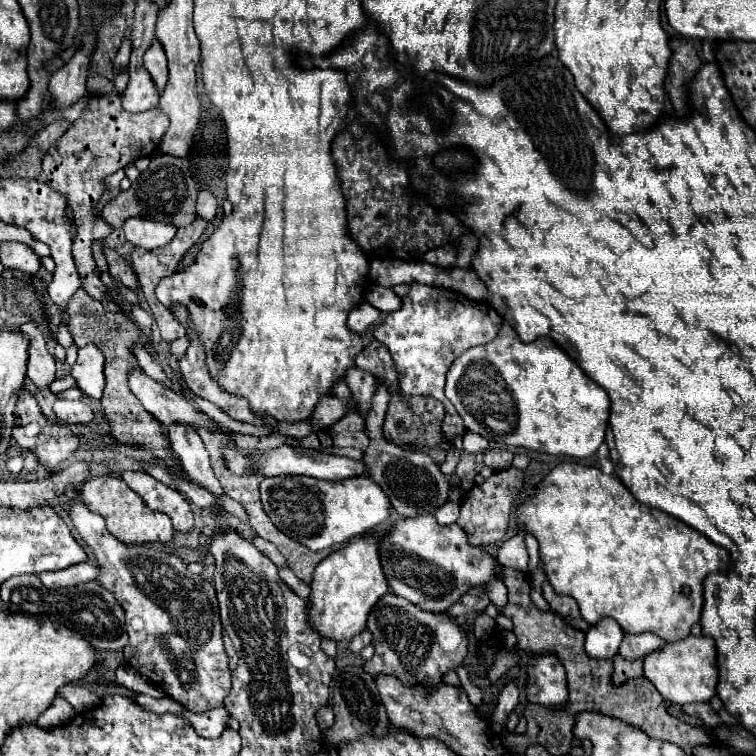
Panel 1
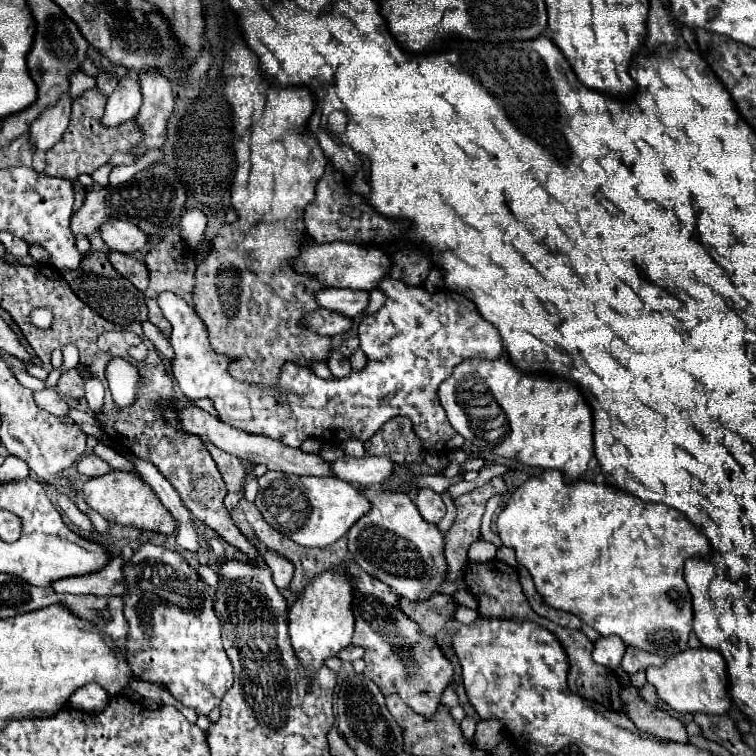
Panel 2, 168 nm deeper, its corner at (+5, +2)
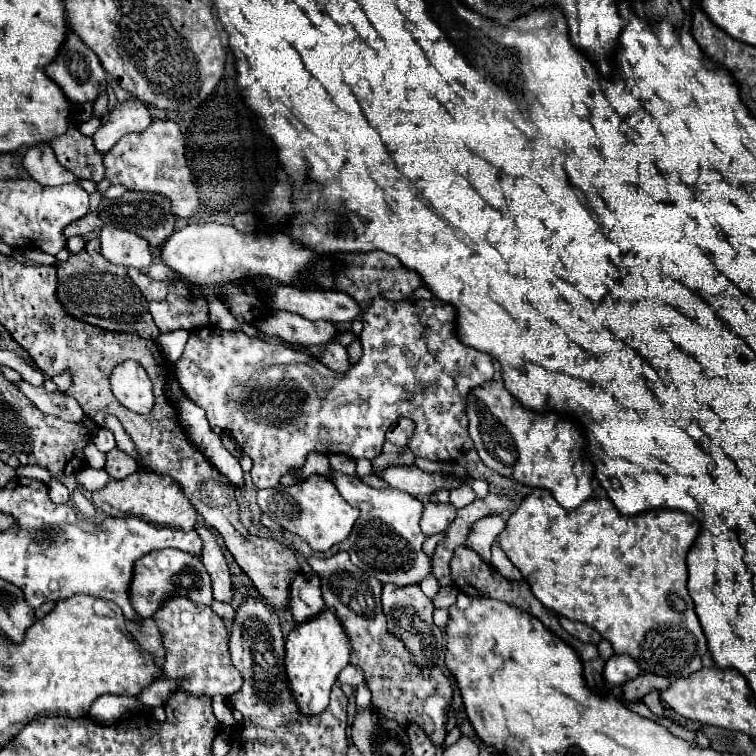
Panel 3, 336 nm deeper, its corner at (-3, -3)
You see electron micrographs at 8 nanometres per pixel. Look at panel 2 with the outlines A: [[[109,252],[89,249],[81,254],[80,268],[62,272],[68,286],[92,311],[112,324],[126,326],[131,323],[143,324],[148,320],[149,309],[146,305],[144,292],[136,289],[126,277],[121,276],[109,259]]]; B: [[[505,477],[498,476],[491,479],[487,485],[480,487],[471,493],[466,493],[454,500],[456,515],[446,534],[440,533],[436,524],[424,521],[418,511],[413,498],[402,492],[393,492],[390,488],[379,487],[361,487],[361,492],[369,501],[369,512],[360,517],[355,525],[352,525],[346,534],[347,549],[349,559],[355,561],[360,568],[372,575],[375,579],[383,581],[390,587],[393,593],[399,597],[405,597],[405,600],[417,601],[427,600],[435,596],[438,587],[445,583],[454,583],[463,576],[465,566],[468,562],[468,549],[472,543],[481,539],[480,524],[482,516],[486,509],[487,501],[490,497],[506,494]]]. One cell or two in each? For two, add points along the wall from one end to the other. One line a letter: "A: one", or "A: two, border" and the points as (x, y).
A: one
B: two, border (444, 534), (442, 554), (446, 562), (445, 581)

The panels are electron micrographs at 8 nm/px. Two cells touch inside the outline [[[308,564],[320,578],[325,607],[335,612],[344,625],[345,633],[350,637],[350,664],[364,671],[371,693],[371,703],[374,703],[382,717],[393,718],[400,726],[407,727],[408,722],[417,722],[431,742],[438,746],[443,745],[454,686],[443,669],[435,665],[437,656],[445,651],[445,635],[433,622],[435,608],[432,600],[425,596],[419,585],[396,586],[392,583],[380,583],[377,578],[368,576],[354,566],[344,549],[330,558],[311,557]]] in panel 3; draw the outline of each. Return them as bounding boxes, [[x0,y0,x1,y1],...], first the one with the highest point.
[[308,549,454,745],[382,584,445,667]]

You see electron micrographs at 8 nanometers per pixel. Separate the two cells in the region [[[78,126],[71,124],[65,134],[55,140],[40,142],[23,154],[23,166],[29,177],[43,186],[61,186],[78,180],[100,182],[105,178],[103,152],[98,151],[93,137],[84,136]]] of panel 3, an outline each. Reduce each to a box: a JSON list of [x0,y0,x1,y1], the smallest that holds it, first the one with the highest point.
[[51,124,105,182],[23,141,79,186]]

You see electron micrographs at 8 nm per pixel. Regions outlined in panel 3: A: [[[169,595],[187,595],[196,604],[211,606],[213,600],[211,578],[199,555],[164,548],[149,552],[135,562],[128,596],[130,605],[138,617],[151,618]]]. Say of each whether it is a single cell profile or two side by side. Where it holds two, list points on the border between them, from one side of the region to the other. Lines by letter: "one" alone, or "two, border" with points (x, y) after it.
A: one

